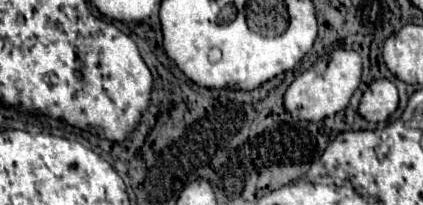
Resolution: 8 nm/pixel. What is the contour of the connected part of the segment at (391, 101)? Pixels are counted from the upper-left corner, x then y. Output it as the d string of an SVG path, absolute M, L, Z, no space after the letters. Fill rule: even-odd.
M376 79L360 101L360 115L368 121L386 121L398 109L398 89L388 79Z

